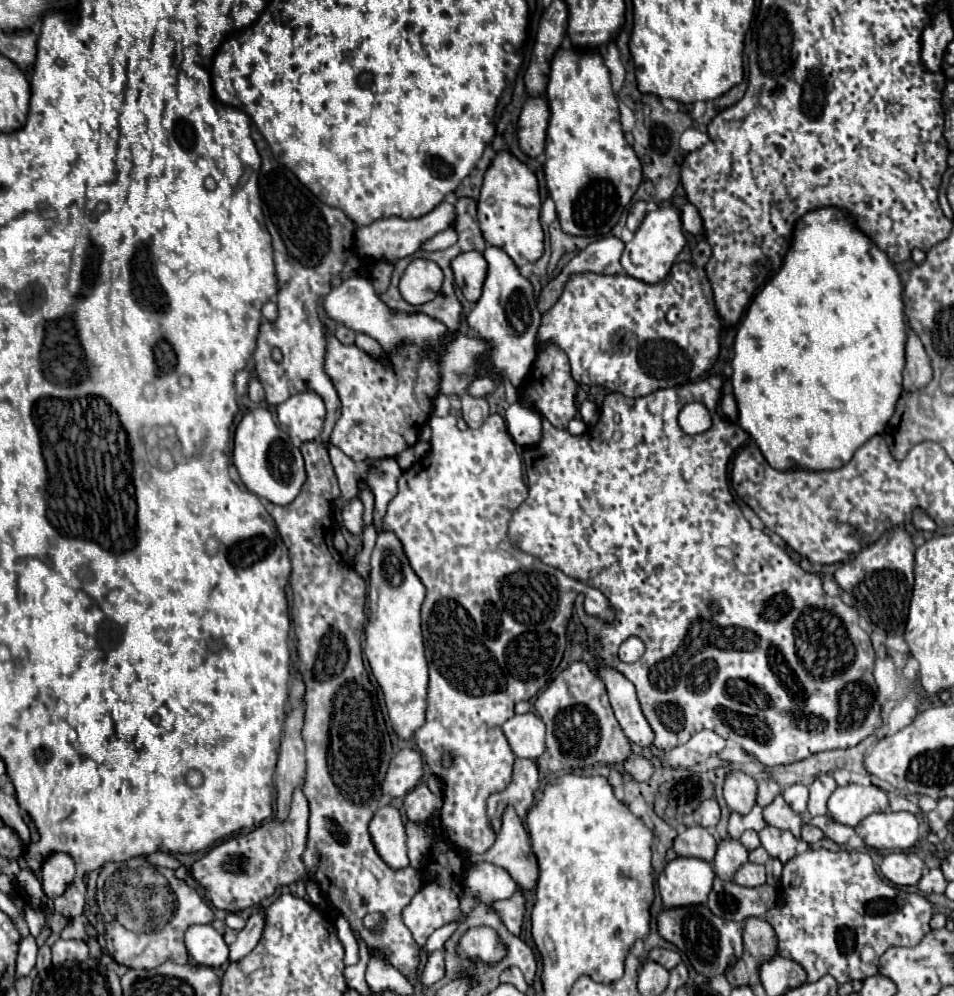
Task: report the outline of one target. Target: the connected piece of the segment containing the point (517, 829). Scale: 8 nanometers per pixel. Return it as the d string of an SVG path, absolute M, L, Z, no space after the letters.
M508 806L502 814L502 828L494 846L484 854L465 854L463 857L466 857L467 865L482 861L506 868L522 890L532 890L536 886L538 862L532 854L526 826L512 806Z

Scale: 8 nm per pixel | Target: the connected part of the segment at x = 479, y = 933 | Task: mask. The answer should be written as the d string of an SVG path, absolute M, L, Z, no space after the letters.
M480 926L480 928L470 928L462 936L462 940L458 944L458 952L466 958L496 964L506 954L506 948L500 948L498 944L500 942L498 942L496 932L488 926Z

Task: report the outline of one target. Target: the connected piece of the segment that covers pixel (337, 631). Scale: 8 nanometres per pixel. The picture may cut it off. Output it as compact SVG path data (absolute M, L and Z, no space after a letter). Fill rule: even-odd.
M318 440L302 444L302 456L306 462L306 482L298 498L288 506L276 506L268 500L262 500L268 514L274 518L278 534L290 550L292 560L292 606L290 616L294 622L296 638L298 638L298 672L306 686L304 692L304 728L302 740L306 744L306 776L304 776L304 796L310 802L310 830L306 852L302 854L302 862L306 866L306 880L314 880L322 892L322 896L338 908L338 912L348 920L354 934L368 946L368 950L380 952L408 978L418 976L420 964L420 946L414 942L410 930L402 922L402 908L410 904L414 894L422 888L424 878L420 870L410 866L392 870L376 852L374 842L368 834L368 824L374 812L382 802L382 782L392 758L392 744L388 730L384 726L384 718L380 712L380 704L376 698L376 688L370 684L368 672L362 662L360 636L364 632L364 604L366 604L366 582L364 578L344 562L340 552L332 546L334 534L334 518L332 518L332 502L340 496L338 480L334 468L330 464L326 446ZM368 912L382 912L386 922L382 932L372 934L362 926L362 918Z

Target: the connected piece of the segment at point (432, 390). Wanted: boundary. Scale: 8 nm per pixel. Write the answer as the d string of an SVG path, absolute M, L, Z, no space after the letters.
M328 334L328 350L326 350L326 374L332 378L338 396L342 400L342 416L334 426L334 432L330 436L330 442L340 448L346 456L354 460L364 458L394 458L402 450L414 446L418 442L420 428L428 422L432 416L432 404L438 396L438 364L434 358L424 356L422 350L416 346L400 348L394 354L386 354L386 358L374 360L366 352L362 352L358 346L344 346L336 340L336 336Z

